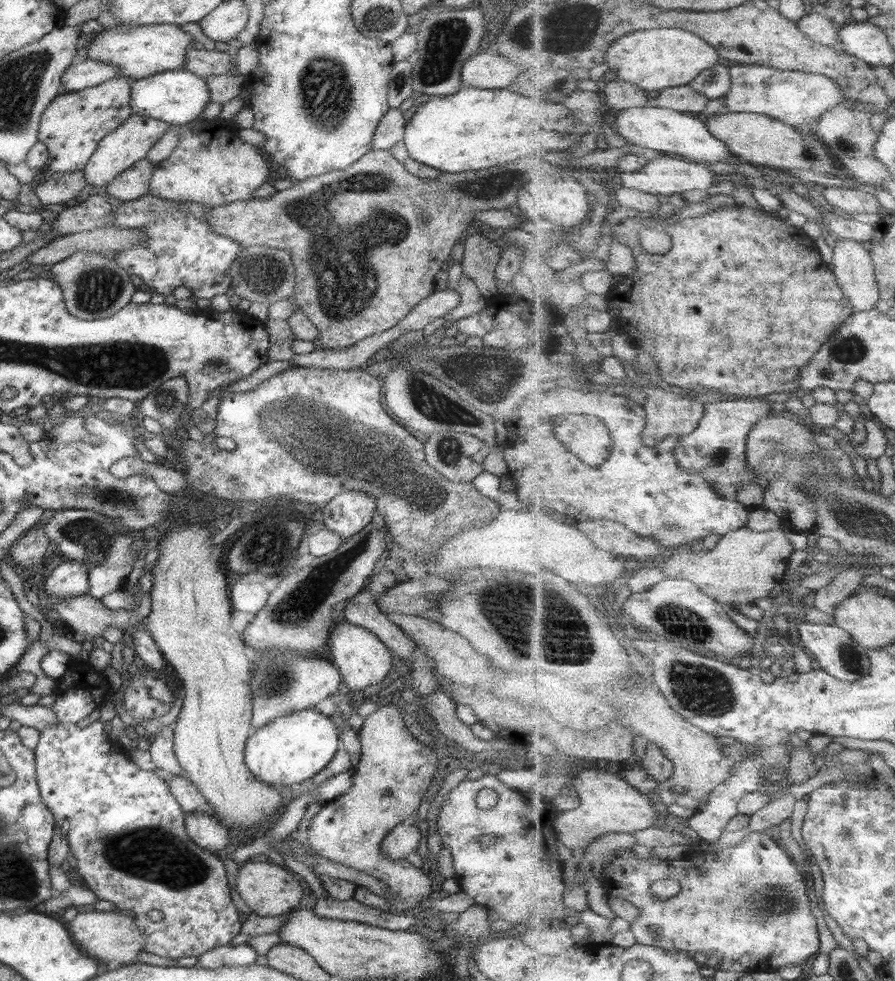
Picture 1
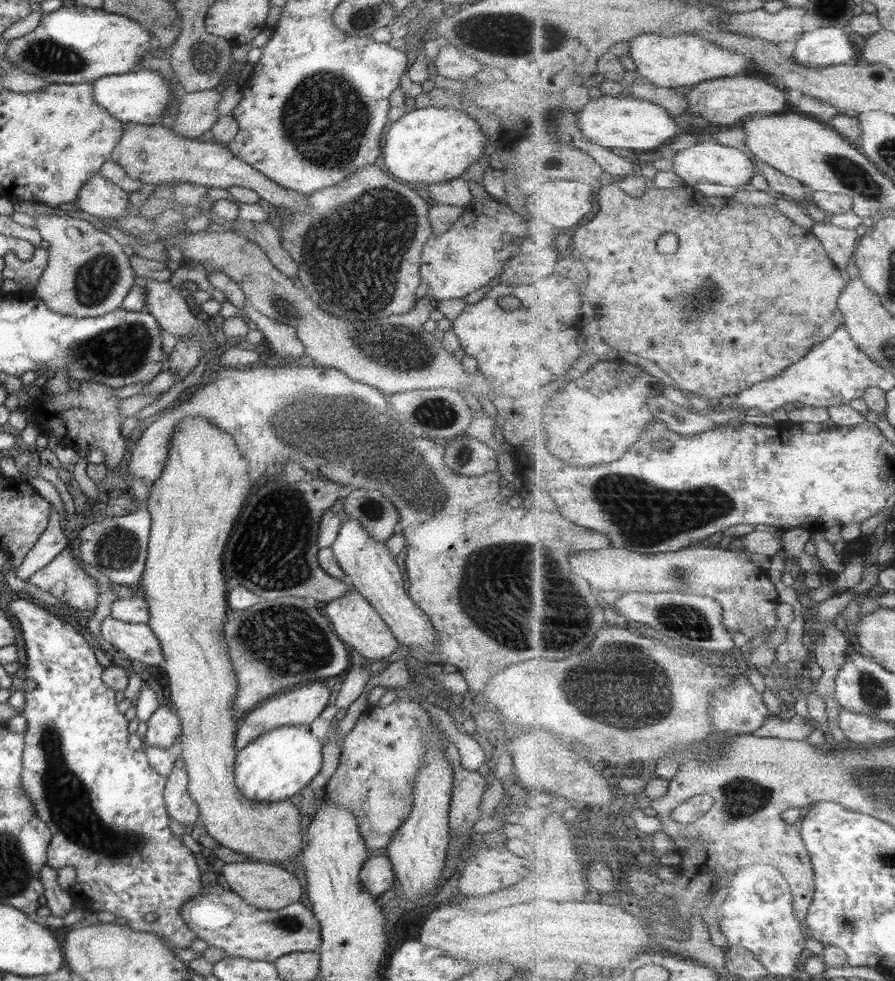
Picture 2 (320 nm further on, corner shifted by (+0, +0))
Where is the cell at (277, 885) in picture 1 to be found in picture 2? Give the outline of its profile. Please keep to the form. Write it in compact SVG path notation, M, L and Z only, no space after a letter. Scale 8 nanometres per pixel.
M260 861L225 863L221 868L221 874L235 894L238 894L246 904L259 910L284 908L288 904L297 902L301 896L301 886L295 876L277 865Z

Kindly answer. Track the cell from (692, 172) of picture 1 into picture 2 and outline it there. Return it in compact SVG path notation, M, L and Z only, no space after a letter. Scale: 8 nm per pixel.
M708 135L696 139L694 145L670 154L674 160L672 172L675 175L689 185L713 183L734 186L737 189L749 187L757 173L756 168L751 166L751 154L748 151L721 144L717 139L708 139Z

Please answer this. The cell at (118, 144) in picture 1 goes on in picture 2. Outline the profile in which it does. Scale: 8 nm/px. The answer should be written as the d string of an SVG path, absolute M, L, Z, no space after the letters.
M95 172L86 183L80 187L77 200L79 210L96 216L98 219L110 222L122 218L130 212L128 193L116 184Z

